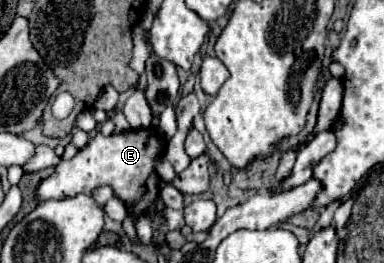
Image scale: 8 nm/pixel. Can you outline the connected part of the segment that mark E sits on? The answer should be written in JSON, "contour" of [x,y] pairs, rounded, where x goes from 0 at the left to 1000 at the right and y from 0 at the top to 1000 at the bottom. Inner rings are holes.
{"contour":[[[398,479],[393,487],[362,487],[362,494],[326,494],[310,510],[289,510],[289,517],[268,517],[263,502],[253,502],[253,517],[242,532],[232,532],[232,548],[221,563],[211,563],[185,608],[159,608],[143,631],[143,654],[117,677],[102,700],[96,722],[96,760],[154,760],[154,753],[180,753],[195,745],[206,730],[237,738],[237,722],[247,707],[289,707],[299,745],[331,783],[331,829],[320,844],[320,875],[326,890],[341,905],[346,928],[372,928],[357,897],[352,875],[352,837],[362,821],[383,821],[393,837],[398,859],[398,913],[393,935],[409,935],[404,913],[419,890],[419,859],[424,859],[424,806],[414,806],[409,783],[409,753],[414,753],[414,669],[409,669],[409,601],[419,601],[430,586],[430,532],[424,510],[409,502]],[[393,677],[393,715],[383,707]]]}

